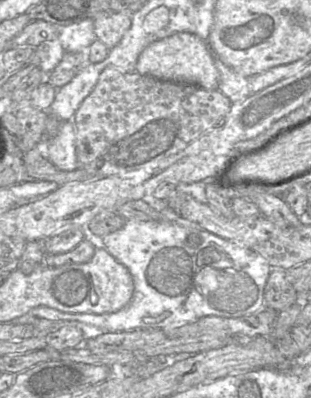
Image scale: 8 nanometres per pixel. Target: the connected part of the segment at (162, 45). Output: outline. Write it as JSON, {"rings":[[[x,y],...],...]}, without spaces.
{"rings":[[[178,32],[148,45],[138,58],[136,72],[158,80],[198,85],[206,90],[217,90],[220,73],[213,55],[207,41],[192,33]]]}

